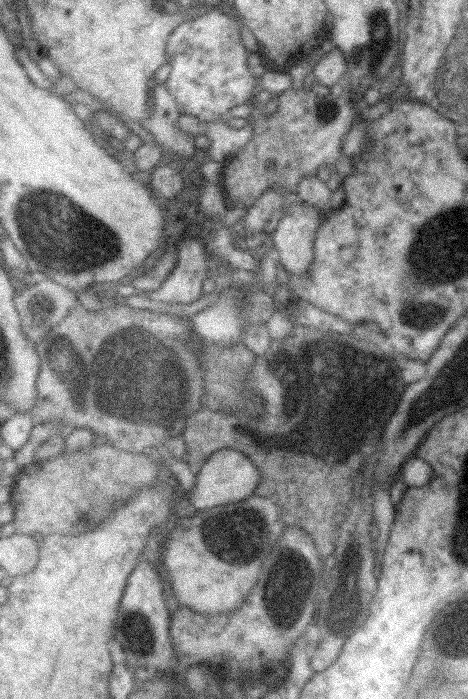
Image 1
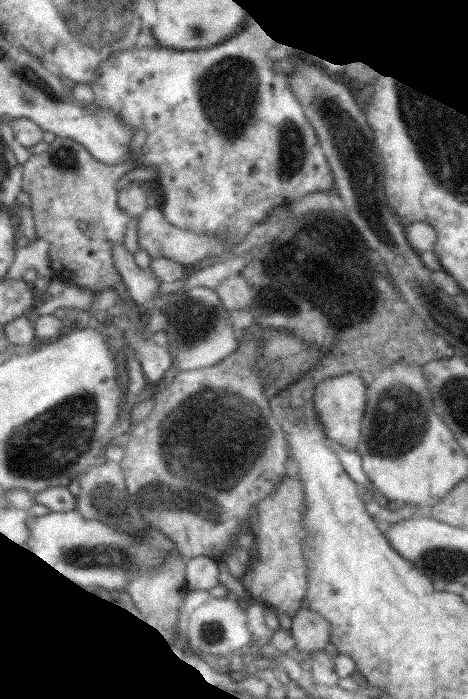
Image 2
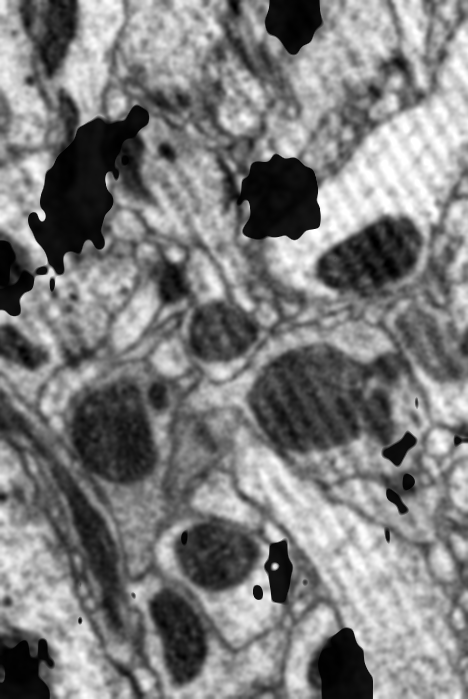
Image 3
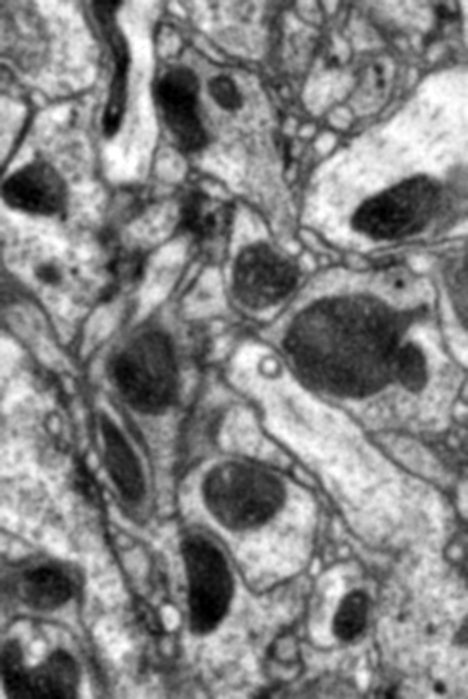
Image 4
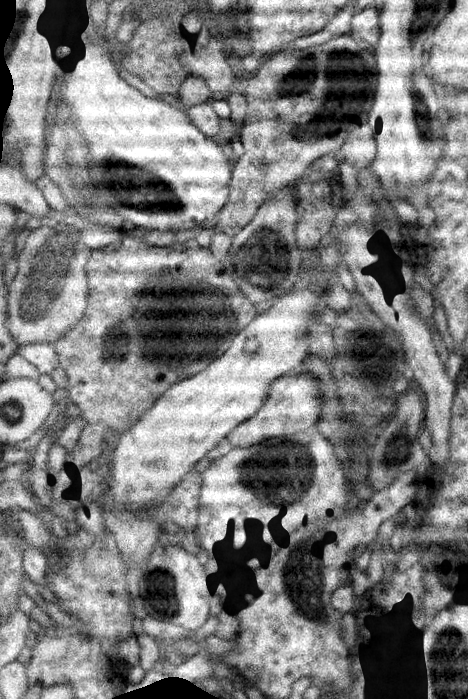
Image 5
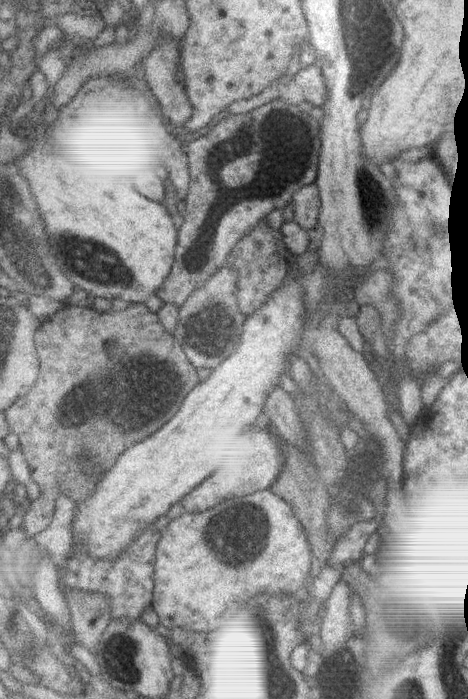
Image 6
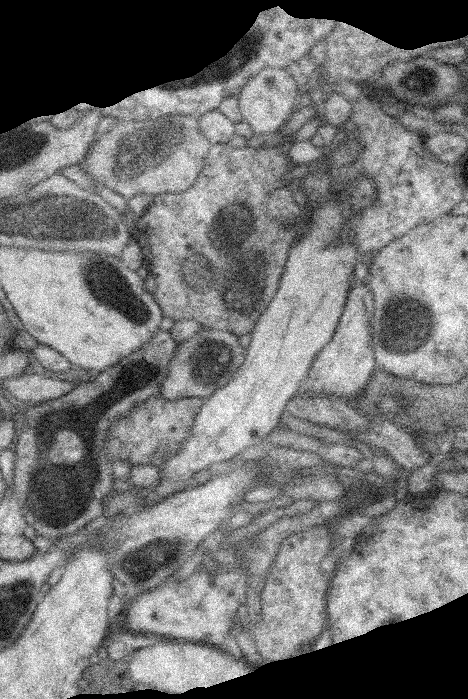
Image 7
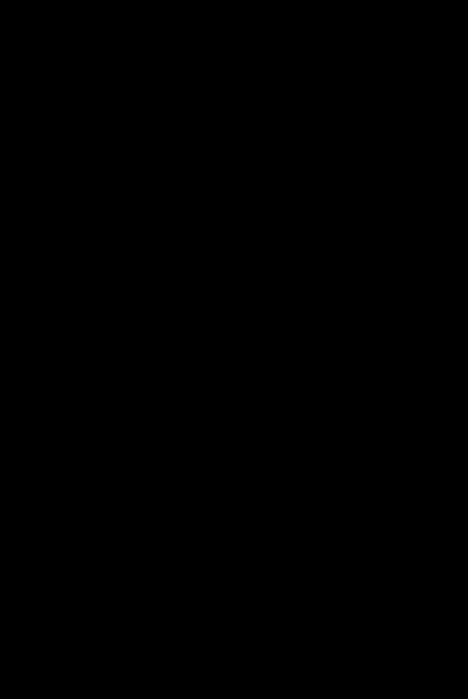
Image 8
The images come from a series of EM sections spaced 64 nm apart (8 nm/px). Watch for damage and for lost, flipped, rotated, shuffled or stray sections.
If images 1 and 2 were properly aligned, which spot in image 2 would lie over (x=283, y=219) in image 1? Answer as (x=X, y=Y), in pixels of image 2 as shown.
(x=136, y=242)

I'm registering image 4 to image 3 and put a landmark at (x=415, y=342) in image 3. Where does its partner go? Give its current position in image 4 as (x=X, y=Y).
(x=456, y=294)

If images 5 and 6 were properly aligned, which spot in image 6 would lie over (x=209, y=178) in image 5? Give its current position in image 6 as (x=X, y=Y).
(x=152, y=244)

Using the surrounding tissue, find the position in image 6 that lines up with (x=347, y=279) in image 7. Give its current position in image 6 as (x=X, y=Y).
(x=179, y=491)

